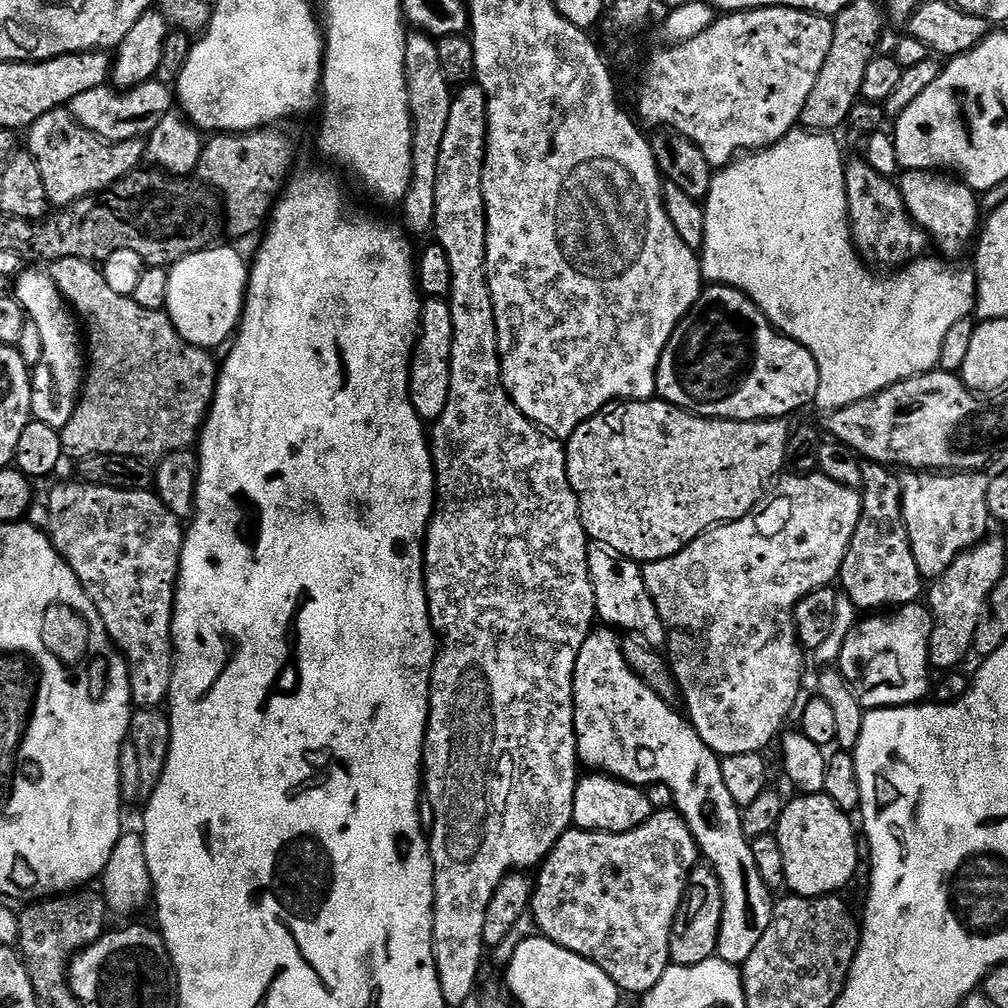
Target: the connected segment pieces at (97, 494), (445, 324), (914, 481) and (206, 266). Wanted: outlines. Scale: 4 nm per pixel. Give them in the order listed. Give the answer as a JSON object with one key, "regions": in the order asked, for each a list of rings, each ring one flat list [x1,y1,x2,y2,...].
{"regions":[[[75,482,76,484,60,484,52,493,46,497,46,503,50,510,50,522,47,526,49,540,58,550,58,554,74,570,78,582,90,594,90,602,98,610,102,622,106,626,108,636,112,643,116,645,121,656,128,662,128,677,132,687,132,702,137,709,160,708,168,700,168,691,172,685,172,674,174,671,174,649,172,646,172,607,176,601,176,580,180,576,180,555,184,545,185,529,182,527,181,517,176,516,166,505,160,501,155,491,149,490,139,492,133,488,111,488,110,486,98,486,97,484,86,484]],[[425,299,420,305,420,334,416,337,416,349,412,351,410,366,410,402,421,420,434,422,446,410,450,398,450,358,454,342,452,305,447,299]],[[908,470,899,477,900,489,902,490,902,510,904,511,904,521,906,522,906,530,910,534,910,546,914,550,914,562,918,562,918,570,921,577,925,581,931,582,937,580,942,574,946,574,946,570,950,570,950,566,954,561,967,552,969,548,980,543,989,535,990,517,988,514,988,476,984,474,977,474,975,471,971,472,917,472,915,470]],[[220,247,204,248,168,268,170,290,166,292,164,308,178,334,182,334,182,338,186,338,186,342,190,342,196,348,216,350,219,344,227,345,239,329,240,316,244,312,244,293,248,291,249,265,234,249]]]}

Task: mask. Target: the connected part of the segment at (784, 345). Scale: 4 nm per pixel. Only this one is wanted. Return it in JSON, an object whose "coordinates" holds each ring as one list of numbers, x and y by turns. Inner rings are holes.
{"coordinates":[[712,284,701,291,695,306,680,319,680,325,674,330,670,342,664,347,660,364,656,367,656,396,687,412,695,412,698,416,706,416,718,420,779,420,788,418,798,404,811,405,818,394,818,366,816,360,797,340,792,340,779,332,769,320,764,317,764,311,753,302,748,295,737,288,729,288,727,284]]}

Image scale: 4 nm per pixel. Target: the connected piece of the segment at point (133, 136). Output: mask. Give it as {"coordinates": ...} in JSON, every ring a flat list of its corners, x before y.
{"coordinates":[[148,80,142,86,134,86,129,92,119,91,111,86,98,90,86,90,86,94,78,94,66,106,72,116,90,134,110,144,126,142,127,140,144,140,174,110,174,92,171,87,162,82]]}

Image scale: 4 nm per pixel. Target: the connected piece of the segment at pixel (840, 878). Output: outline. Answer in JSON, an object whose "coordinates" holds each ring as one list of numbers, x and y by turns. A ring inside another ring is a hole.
{"coordinates":[[800,794,797,800,789,799,784,813,774,829,774,835,782,846,782,858,786,858,786,885,798,896,830,896,839,893,856,876,860,864,860,848,856,845,858,828,852,825,853,817,842,811,829,796]]}

